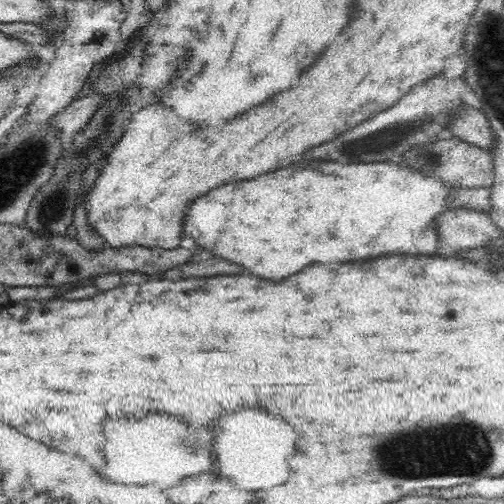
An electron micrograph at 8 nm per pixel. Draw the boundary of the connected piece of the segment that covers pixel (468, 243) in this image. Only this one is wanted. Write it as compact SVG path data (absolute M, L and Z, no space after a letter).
M450 209L435 222L439 242L450 252L468 251L500 240L501 232L493 223L490 212L471 209Z

